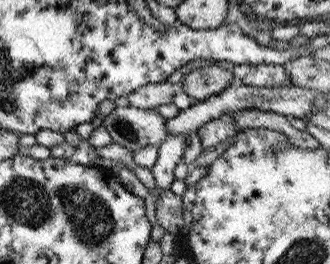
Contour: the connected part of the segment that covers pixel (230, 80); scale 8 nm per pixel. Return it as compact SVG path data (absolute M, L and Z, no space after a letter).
M210 65L190 70L181 78L181 88L192 101L202 101L237 84L231 70Z

